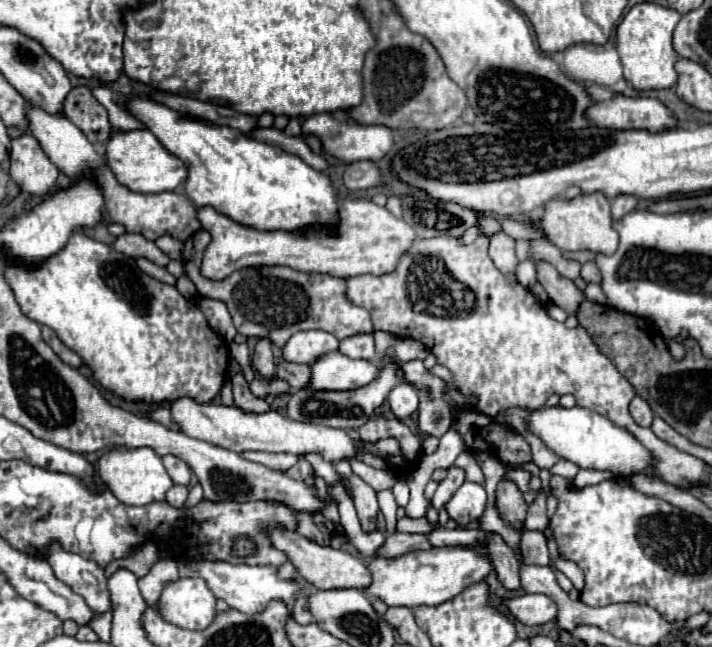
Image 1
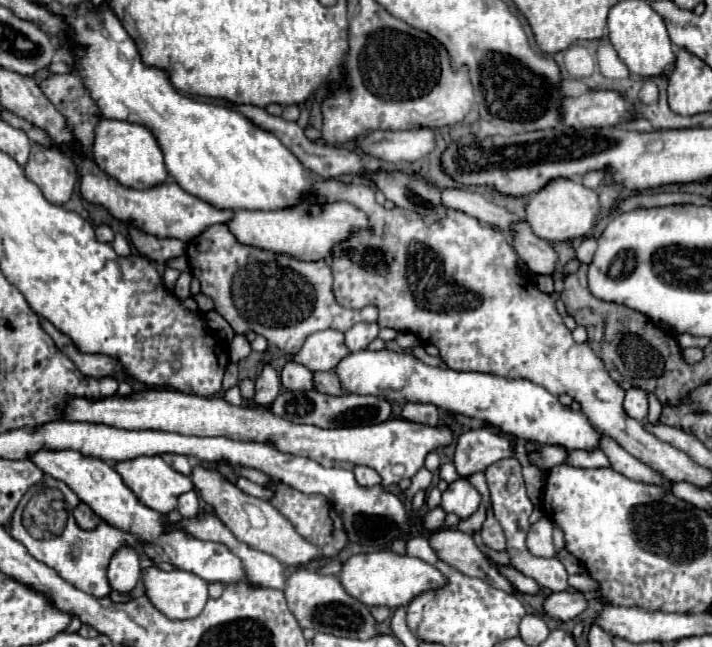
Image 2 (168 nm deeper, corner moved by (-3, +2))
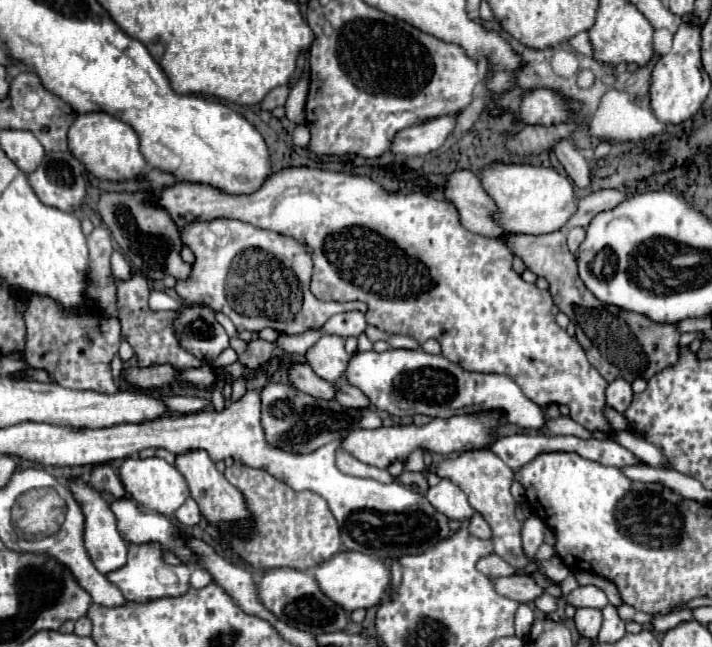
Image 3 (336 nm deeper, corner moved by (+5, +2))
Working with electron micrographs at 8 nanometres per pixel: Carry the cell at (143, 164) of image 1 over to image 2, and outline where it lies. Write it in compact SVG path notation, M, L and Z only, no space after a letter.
M117 119L99 121L93 139L93 159L101 171L105 171L109 177L117 179L125 187L145 189L145 187L155 187L157 183L163 183L167 179L163 153L153 133L147 127L129 121L117 121Z

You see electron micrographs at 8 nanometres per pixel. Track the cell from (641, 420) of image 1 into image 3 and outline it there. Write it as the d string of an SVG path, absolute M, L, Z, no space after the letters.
M617 379L613 383L609 383L607 387L607 405L619 413L625 413L629 403L633 401L633 389L631 383L627 383L625 379Z

